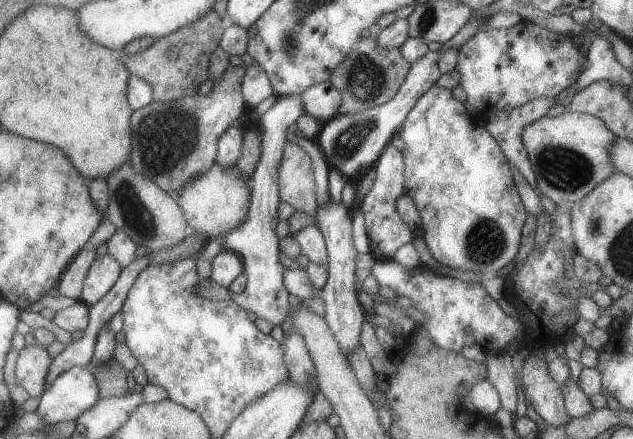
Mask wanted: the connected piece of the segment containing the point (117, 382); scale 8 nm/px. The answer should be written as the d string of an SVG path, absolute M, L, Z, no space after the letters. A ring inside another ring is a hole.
M112 357L108 363L94 363L87 364L94 375L94 383L98 387L98 399L109 397L124 397L127 396L132 390L129 390L130 375Z

